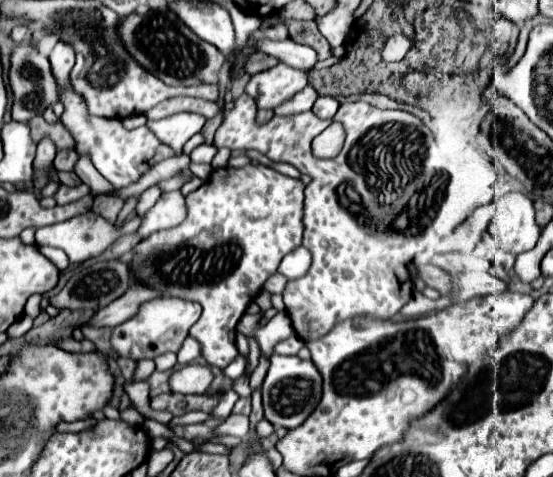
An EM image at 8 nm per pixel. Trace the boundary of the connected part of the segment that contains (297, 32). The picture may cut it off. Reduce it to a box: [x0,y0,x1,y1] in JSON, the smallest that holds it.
[289,20,333,60]

